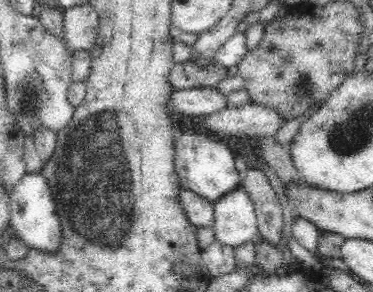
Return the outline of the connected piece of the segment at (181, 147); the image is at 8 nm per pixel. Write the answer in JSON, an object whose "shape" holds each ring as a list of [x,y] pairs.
{"shape":[[[192,128],[179,130],[173,137],[175,146],[175,171],[184,189],[190,189],[212,202],[224,196],[226,192],[238,188],[243,175],[234,167],[235,156],[228,145],[215,135],[202,133]]]}

